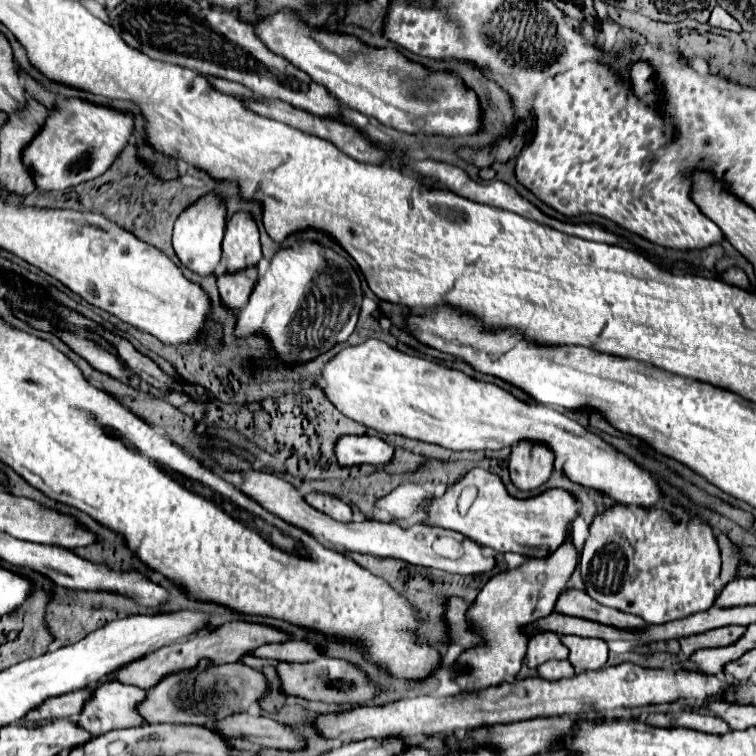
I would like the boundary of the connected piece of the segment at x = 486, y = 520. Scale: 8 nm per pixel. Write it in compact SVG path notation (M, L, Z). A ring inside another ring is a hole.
M484 468L470 470L462 480L458 480L450 490L446 490L444 496L434 498L432 506L426 508L426 512L430 522L444 528L452 528L456 532L464 532L464 536L470 536L480 546L492 548L494 552L502 554L518 552L522 556L532 556L532 558L544 558L550 556L554 550L558 550L558 546L564 544L568 532L572 530L574 518L578 516L576 496L572 496L570 492L554 488L542 492L536 498L518 500L506 492L502 480L496 474ZM476 488L478 496L474 504L467 512L460 512L458 502L462 491L466 489L475 493Z

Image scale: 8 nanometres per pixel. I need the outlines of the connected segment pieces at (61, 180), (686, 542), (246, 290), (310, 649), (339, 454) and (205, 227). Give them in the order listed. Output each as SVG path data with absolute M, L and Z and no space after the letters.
M64 100L58 112L52 112L42 130L22 150L22 164L30 172L36 190L66 190L88 182L108 170L118 152L128 146L134 120L130 114L122 114L110 108L94 106L86 100Z
M614 504L592 522L590 536L580 556L580 568L586 594L598 604L626 614L636 614L648 624L666 624L704 612L714 604L716 580L720 576L720 548L710 524L700 518L676 524L666 510L644 512L640 508Z
M248 268L248 272L240 272L236 276L226 274L218 276L218 292L222 306L240 312L250 298L254 280L256 280L256 268Z
M280 642L280 644L266 644L250 652L258 658L270 658L278 662L308 662L320 658L320 652L314 644L308 642Z
M344 436L336 444L336 458L340 466L372 464L384 466L392 460L394 448L374 436Z
M204 196L200 202L186 208L174 224L174 234L172 234L174 252L180 258L180 262L198 276L216 274L216 266L220 264L220 252L222 252L220 244L226 228L224 218L226 218L226 212L224 212L224 206L220 204L220 198Z

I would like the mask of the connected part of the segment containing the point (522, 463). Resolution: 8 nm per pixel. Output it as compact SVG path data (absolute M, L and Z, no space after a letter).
M522 442L512 446L512 454L508 460L510 480L512 484L522 490L534 490L548 482L554 468L554 456L544 448L544 444L530 444Z

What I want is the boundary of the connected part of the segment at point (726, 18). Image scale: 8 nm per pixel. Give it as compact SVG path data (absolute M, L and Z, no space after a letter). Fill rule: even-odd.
M716 6L712 10L712 16L710 16L710 26L718 26L718 28L724 28L724 30L732 30L732 32L742 32L740 24L720 6Z

